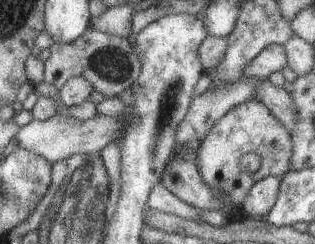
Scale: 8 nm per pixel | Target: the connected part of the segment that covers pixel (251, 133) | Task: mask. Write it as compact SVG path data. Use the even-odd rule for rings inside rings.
M255 99L239 103L230 108L224 116L209 129L205 138L198 144L196 166L203 182L212 189L226 194L232 205L240 206L242 194L251 184L263 177L286 174L289 157L291 156L291 141L287 129L268 111L268 108ZM254 154L260 162L242 162L241 156ZM240 168L258 168L252 174L240 172Z

